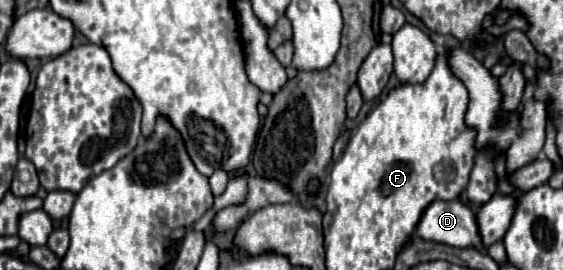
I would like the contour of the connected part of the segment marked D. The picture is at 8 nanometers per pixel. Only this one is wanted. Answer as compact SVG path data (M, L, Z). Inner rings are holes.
M459 199L433 201L421 215L415 235L427 241L451 245L451 247L477 247L483 249L475 213Z

